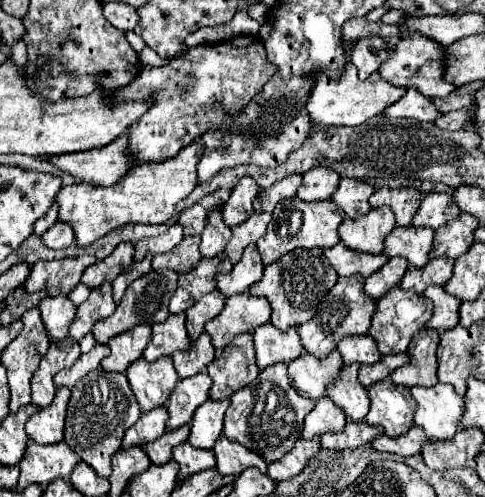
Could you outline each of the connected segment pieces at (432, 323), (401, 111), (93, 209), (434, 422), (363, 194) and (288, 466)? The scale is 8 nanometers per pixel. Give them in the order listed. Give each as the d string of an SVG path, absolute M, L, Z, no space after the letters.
M432 285L426 289L424 293L428 299L432 299L434 303L434 315L432 319L426 323L426 327L430 329L454 329L458 325L458 309L460 309L460 299L454 295L448 295L444 291L444 287L440 285Z
M408 89L406 95L384 111L388 117L410 117L418 121L434 123L442 113L434 107L432 99L422 95L418 89Z
M192 141L192 145L180 149L180 153L172 157L172 161L164 161L164 165L136 165L128 171L126 177L120 179L120 183L112 187L96 187L90 183L68 185L56 197L56 201L60 203L58 219L72 225L76 233L76 243L80 247L86 247L96 239L104 237L106 233L128 223L166 223L174 215L176 203L188 197L198 185L196 165L202 153L202 143Z
M436 383L432 387L412 387L416 399L414 423L426 431L428 437L448 439L454 437L464 413L464 401L456 395L452 385Z
M340 179L332 201L346 213L350 219L358 219L370 211L368 197L374 193L374 187L360 179Z
M314 437L310 441L300 439L296 441L294 449L286 453L280 461L274 461L268 465L268 477L274 481L284 481L290 477L296 477L308 463L310 457L314 457L320 449L320 437Z

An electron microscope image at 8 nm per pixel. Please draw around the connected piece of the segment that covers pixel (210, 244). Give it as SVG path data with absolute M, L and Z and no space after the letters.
M212 211L208 213L208 225L204 227L202 233L202 243L200 243L200 253L202 257L214 257L218 253L224 251L228 239L230 239L232 231L230 227L224 223L220 211Z

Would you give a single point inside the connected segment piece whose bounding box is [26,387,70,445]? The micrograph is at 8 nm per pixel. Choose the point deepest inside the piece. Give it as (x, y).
(47, 426)

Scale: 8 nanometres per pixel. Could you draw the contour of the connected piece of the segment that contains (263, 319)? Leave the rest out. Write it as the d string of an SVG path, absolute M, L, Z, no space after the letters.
M240 293L236 297L228 297L220 315L204 325L204 329L212 335L212 345L216 349L224 349L236 335L254 333L256 327L270 321L270 303L264 297L252 297Z

